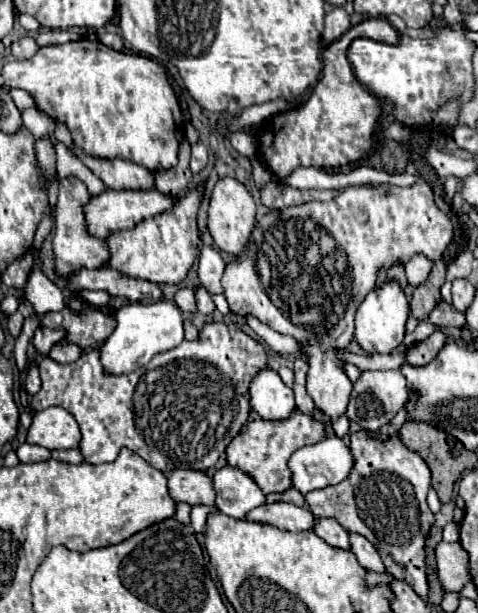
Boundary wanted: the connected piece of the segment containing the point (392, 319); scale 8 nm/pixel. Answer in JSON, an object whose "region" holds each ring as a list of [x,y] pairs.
{"region":[[[384,282],[380,292],[370,292],[356,312],[354,338],[366,354],[390,354],[404,340],[404,326],[410,316],[408,298],[396,282]]]}

